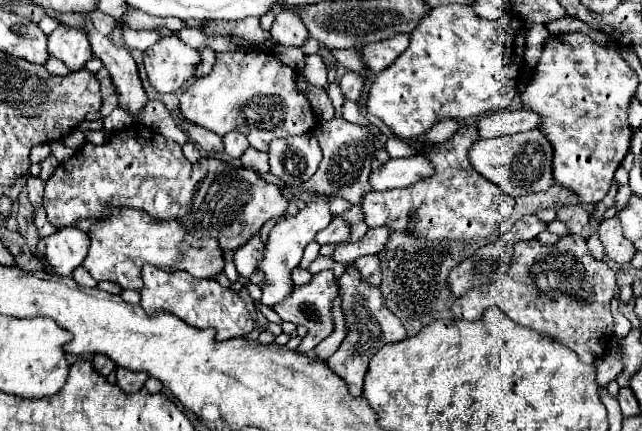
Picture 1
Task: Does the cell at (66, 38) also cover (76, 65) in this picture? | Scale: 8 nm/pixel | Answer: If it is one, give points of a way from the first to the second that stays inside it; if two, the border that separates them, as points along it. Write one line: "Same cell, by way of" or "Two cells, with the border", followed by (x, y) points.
Same cell, by way of (73, 45), (72, 61)

